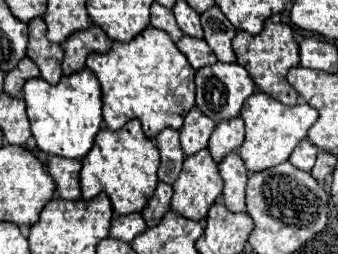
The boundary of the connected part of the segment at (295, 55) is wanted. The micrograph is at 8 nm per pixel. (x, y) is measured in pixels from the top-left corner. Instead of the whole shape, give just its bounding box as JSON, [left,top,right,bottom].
[233,20,299,106]

